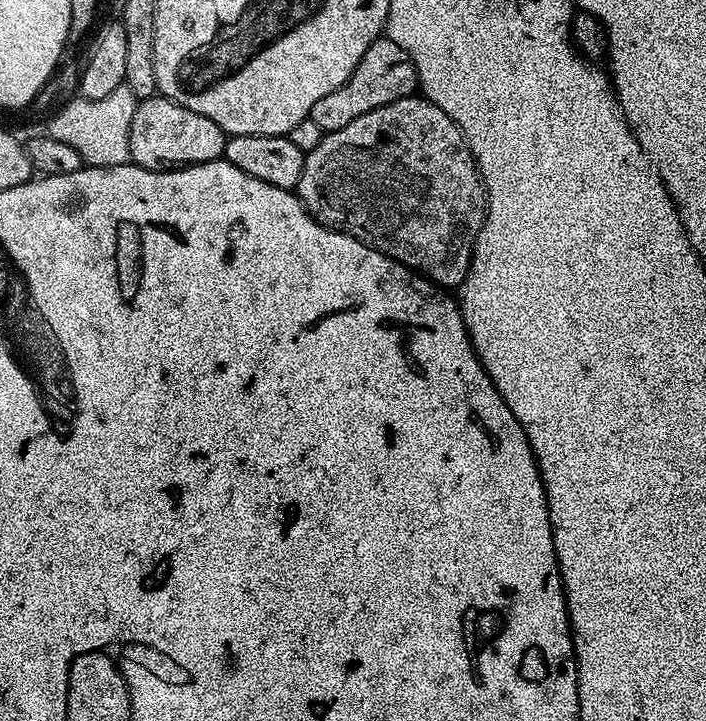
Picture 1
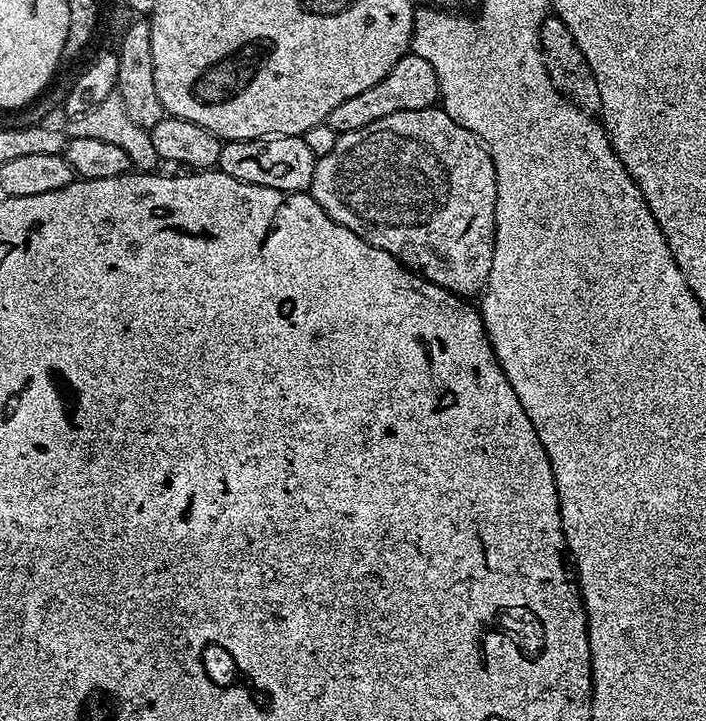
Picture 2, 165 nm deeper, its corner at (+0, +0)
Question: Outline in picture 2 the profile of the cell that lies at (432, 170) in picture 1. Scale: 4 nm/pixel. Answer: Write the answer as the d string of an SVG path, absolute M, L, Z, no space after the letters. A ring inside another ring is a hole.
M433 106L426 109L402 110L400 113L388 114L384 118L370 122L369 125L362 126L361 129L340 134L334 144L334 150L331 150L330 154L319 157L316 161L310 195L318 202L318 206L322 206L322 210L326 210L326 214L334 222L346 226L346 230L354 230L354 234L358 234L358 238L362 238L362 242L370 242L370 246L374 246L378 250L386 250L386 254L390 254L399 264L409 268L416 275L423 276L424 279L442 286L447 292L453 292L455 296L472 298L472 295L475 297L477 294L483 293L487 286L490 278L490 262L494 262L492 239L496 233L494 162L483 142L470 130L458 126L458 122L454 122L454 118L450 118L450 114L446 114L443 108Z

